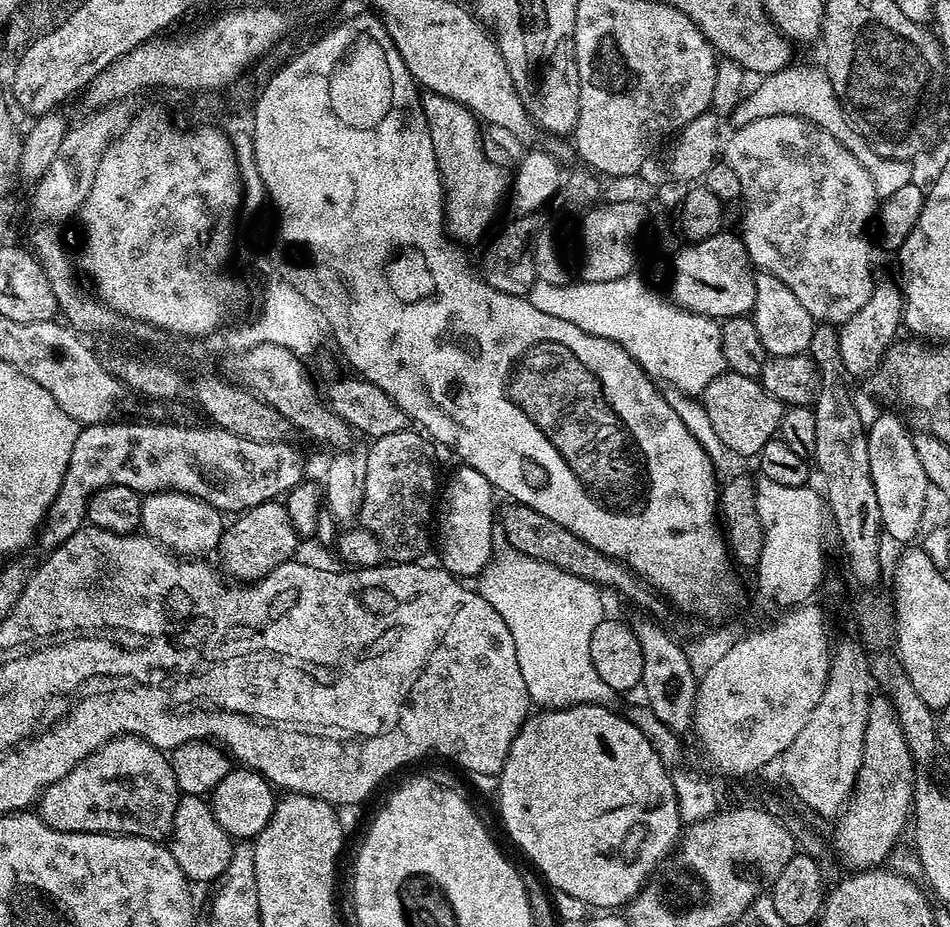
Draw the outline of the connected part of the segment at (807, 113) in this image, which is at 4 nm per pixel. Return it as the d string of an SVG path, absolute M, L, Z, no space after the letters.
M792 64L781 71L772 72L763 77L758 83L760 84L750 96L748 94L741 98L734 112L727 119L726 123L731 131L742 129L743 126L748 126L751 121L756 121L758 118L800 116L826 130L858 158L858 162L865 166L867 173L875 182L877 199L889 197L890 194L894 194L895 191L913 181L913 165L909 161L883 158L870 146L869 140L849 123L845 110L834 93L834 86L830 83L828 73L821 67L808 68Z

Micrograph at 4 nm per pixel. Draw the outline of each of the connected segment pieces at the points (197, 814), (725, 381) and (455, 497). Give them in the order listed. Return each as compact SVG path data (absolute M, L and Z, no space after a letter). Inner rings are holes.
M181 795L172 823L170 847L174 862L182 866L182 874L186 874L189 882L211 885L219 881L226 866L230 866L234 840L222 830L222 826L218 826L218 818L214 818L212 805L205 797Z
M726 370L721 376L716 376L714 382L710 382L710 386L702 394L702 403L706 414L710 414L710 423L714 425L714 431L717 432L718 438L722 438L722 446L726 446L733 457L759 457L766 442L770 442L779 433L780 423L786 411L785 405L770 395L759 379L743 376L731 370Z
M468 465L460 468L445 488L443 485L438 500L436 527L438 526L439 563L457 578L474 578L483 572L492 557L493 542L496 539L496 496L492 484L484 474L479 474L478 470Z

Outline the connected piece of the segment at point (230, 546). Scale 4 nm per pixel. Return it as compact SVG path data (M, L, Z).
M268 500L241 512L236 520L227 525L220 539L218 556L228 563L227 575L236 582L255 582L263 580L270 570L285 564L297 555L296 547L302 544L301 537L294 530L294 522L290 518L287 507L276 500Z

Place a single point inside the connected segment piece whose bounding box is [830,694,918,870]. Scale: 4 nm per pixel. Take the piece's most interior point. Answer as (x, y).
(880, 807)

